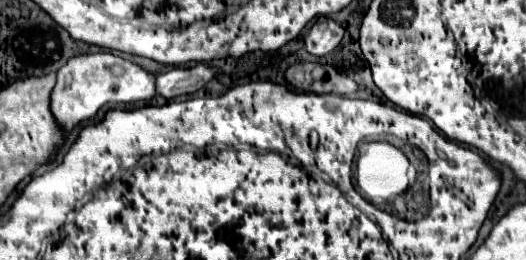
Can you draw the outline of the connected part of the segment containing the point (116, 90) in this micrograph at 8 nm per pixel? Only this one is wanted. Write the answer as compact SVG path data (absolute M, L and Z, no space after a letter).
M100 52L100 54L80 54L70 58L58 70L58 82L52 90L52 112L56 112L56 120L70 132L78 122L92 118L100 106L108 102L136 102L150 100L156 96L156 76L124 60L120 56Z

